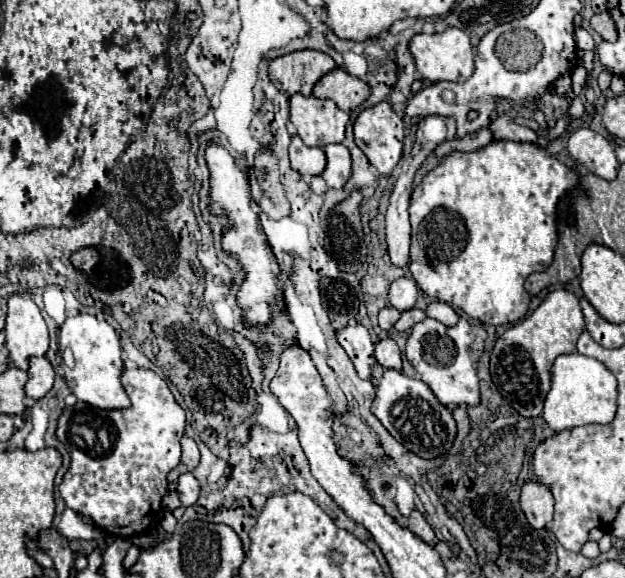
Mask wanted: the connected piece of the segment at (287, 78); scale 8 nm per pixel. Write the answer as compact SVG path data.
M301 50L301 52L291 52L291 54L285 54L285 56L279 56L275 60L271 60L269 64L269 78L271 82L275 84L277 90L293 96L293 94L303 94L303 96L309 96L315 82L325 76L327 72L331 72L333 68L337 68L337 64L333 62L331 56L323 54L323 52L317 52L317 50Z

